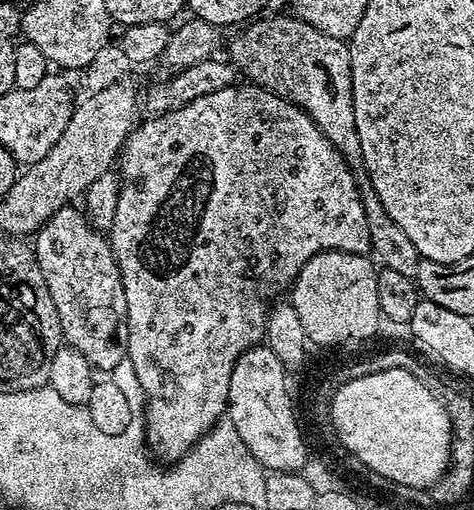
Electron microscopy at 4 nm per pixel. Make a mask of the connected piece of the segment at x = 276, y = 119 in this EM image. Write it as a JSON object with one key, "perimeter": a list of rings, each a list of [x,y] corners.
{"perimeter":[[[236,84],[201,96],[180,110],[170,110],[167,114],[151,116],[146,120],[148,122],[140,121],[136,125],[119,152],[117,174],[121,185],[116,215],[109,229],[109,241],[123,281],[121,301],[125,307],[125,358],[129,366],[131,362],[131,370],[147,397],[145,442],[150,453],[160,463],[174,464],[184,458],[195,443],[226,415],[233,368],[246,350],[260,345],[267,337],[269,303],[278,299],[282,295],[279,293],[294,283],[301,268],[313,256],[324,253],[328,248],[341,250],[344,254],[366,255],[370,251],[371,241],[365,208],[359,199],[359,187],[355,185],[352,167],[347,165],[335,145],[313,124],[310,116],[293,103],[267,90],[260,90],[254,84]]]}

